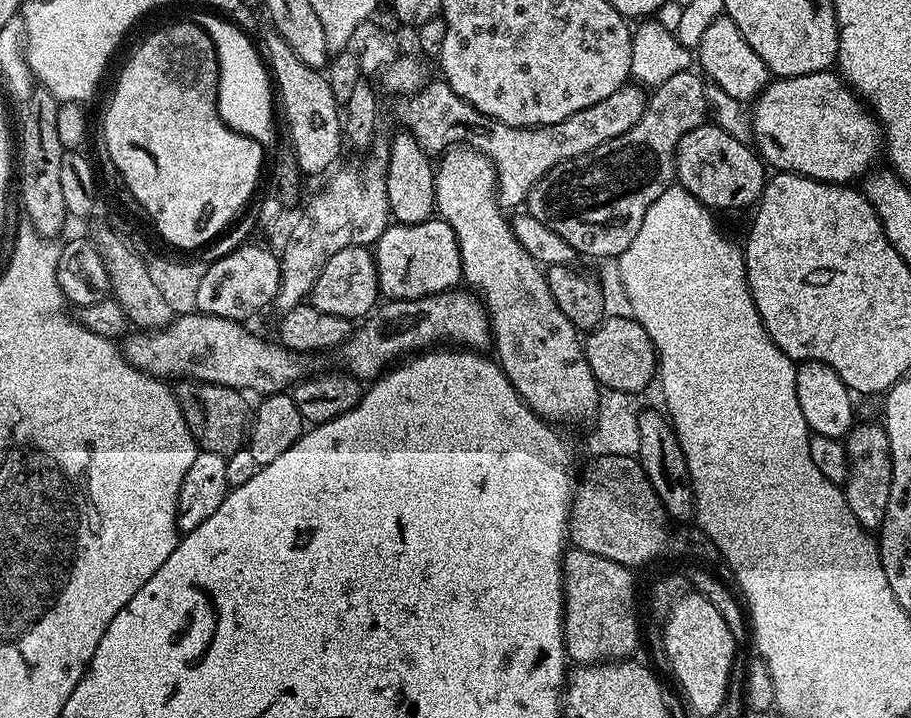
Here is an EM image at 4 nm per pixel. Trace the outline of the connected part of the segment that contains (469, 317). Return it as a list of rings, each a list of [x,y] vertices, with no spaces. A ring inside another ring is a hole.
[[[460,291],[439,292],[417,300],[388,300],[381,303],[343,345],[347,371],[361,382],[371,382],[389,366],[436,345],[463,346],[468,350],[487,349],[484,347],[490,344],[488,314],[471,291]]]

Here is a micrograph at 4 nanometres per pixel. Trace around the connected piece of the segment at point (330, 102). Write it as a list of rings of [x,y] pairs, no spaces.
[[[274,30],[265,34],[262,48],[271,79],[278,89],[279,107],[280,104],[284,107],[282,120],[288,123],[288,136],[292,139],[292,152],[296,155],[295,167],[301,173],[309,172],[312,176],[319,172],[327,173],[333,167],[331,164],[339,158],[342,145],[342,112],[334,98],[334,90],[330,90],[327,75],[306,66],[306,62],[302,62],[302,58],[298,58],[298,54],[294,54],[294,50],[290,50],[290,46],[286,46],[284,39]]]

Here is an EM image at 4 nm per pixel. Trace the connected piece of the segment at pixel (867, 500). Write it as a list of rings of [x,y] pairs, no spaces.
[[[857,423],[846,437],[848,454],[848,477],[842,484],[850,514],[858,518],[862,527],[878,530],[886,518],[886,506],[890,502],[890,482],[892,463],[890,462],[890,442],[886,438],[883,423]]]

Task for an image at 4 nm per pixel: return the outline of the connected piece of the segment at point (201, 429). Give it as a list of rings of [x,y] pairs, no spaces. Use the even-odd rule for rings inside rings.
[[[181,379],[177,384],[180,385],[175,385],[174,391],[178,406],[182,410],[182,418],[186,418],[190,434],[203,451],[222,454],[227,458],[245,447],[246,433],[250,428],[250,404],[248,408],[243,391],[186,379]]]

